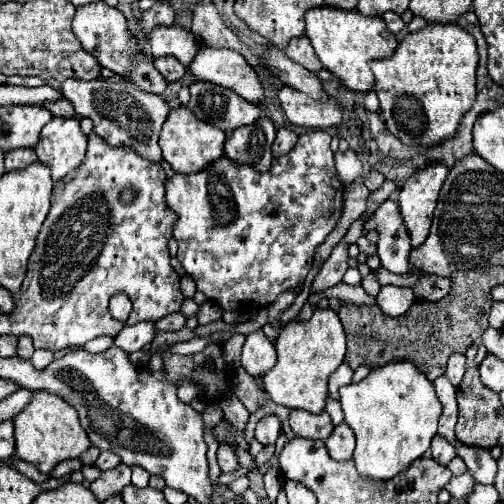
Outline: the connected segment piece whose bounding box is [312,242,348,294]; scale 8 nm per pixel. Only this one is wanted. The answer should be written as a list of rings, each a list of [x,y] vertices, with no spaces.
[[[340,242],[332,250],[330,258],[322,264],[316,278],[312,280],[312,294],[324,292],[324,290],[336,286],[338,282],[342,282],[342,276],[346,270],[348,270],[348,244]]]

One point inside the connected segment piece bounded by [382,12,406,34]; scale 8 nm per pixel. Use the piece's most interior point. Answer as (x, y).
(393, 21)

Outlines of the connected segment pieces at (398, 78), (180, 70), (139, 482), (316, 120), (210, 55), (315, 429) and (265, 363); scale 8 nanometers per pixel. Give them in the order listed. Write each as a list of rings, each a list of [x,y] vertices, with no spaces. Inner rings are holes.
[[[428,24],[424,30],[410,32],[400,42],[392,58],[370,62],[370,70],[374,72],[374,78],[376,78],[374,88],[380,100],[380,112],[386,122],[386,128],[396,138],[400,138],[400,142],[406,146],[428,148],[428,146],[436,146],[444,140],[454,138],[462,122],[462,116],[472,108],[476,100],[476,66],[478,66],[476,42],[460,26]]]
[[[172,56],[156,58],[154,60],[154,68],[166,78],[166,82],[178,82],[184,76],[184,72],[186,72],[186,68]]]
[[[132,466],[131,483],[137,488],[144,488],[148,486],[151,475],[139,466]]]
[[[290,86],[278,90],[278,100],[288,122],[292,122],[294,126],[326,130],[330,126],[340,124],[342,120],[342,108],[338,104],[316,102],[310,96],[300,94]]]
[[[202,48],[188,68],[194,76],[198,76],[198,80],[230,88],[250,104],[262,106],[266,100],[258,74],[238,52]]]
[[[292,410],[290,412],[290,428],[296,436],[312,438],[312,440],[326,440],[334,428],[328,412],[310,414],[306,410]]]
[[[262,330],[246,336],[244,348],[242,348],[242,366],[250,376],[262,378],[264,372],[274,368],[276,358],[278,356],[276,356],[274,344],[266,338]]]

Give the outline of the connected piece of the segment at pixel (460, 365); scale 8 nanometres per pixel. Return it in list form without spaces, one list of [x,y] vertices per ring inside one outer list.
[[[452,354],[448,360],[448,368],[446,368],[446,378],[452,382],[452,386],[460,386],[462,376],[466,372],[466,356],[464,354]]]

